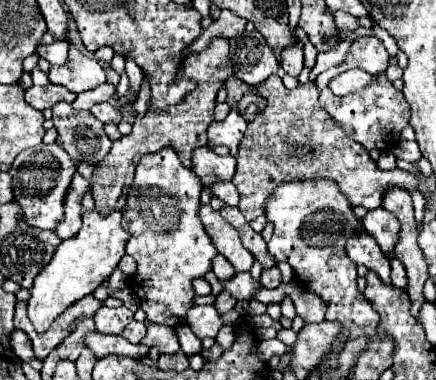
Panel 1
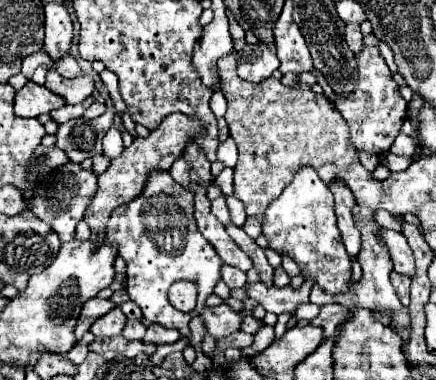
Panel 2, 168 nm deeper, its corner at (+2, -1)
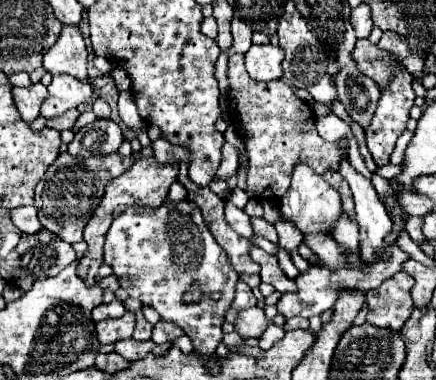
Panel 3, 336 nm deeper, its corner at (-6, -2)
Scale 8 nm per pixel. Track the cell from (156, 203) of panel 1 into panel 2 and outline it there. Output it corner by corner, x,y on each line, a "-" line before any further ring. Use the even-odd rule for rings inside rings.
168,172
152,174
138,198
118,206
110,214
106,242
116,244
118,254
124,258
126,290
130,300
140,306
144,318
162,326
176,326
176,330
188,338
188,322
206,308
206,298
214,292
224,264
196,226
192,192
172,182
-
176,280
194,280
198,284
198,304
192,312
178,312
168,304
168,288

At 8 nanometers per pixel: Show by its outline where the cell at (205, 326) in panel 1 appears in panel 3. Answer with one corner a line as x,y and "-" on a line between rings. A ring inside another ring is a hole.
250,307
250,309
244,309
238,313
236,323
234,323
234,331
244,339
260,337
262,331
266,329
266,325
268,325
268,319
266,319
264,311
258,307

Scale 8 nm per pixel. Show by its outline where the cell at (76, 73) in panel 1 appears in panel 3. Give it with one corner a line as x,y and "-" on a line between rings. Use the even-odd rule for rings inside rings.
54,75
52,83
48,85
48,93
50,97
42,105
42,115
46,119
62,115
64,111
74,109
94,97
92,85
80,83
70,75

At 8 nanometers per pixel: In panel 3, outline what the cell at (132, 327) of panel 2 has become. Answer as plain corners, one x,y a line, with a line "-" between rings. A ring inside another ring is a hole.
138,311
136,313
136,329
134,329
132,337
138,341
146,341
146,339
150,339
150,335
152,335
152,325
144,319
142,311

